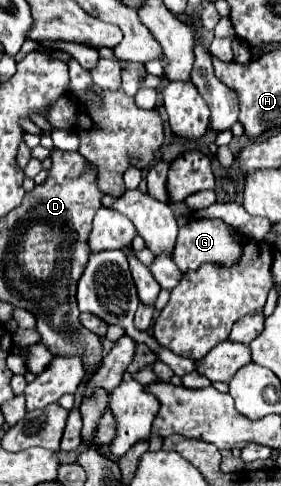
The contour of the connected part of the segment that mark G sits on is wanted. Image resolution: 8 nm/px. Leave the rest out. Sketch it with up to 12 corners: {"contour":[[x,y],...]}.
{"contour":[[220,219],[178,231],[173,259],[183,273],[234,265],[240,237]]}

